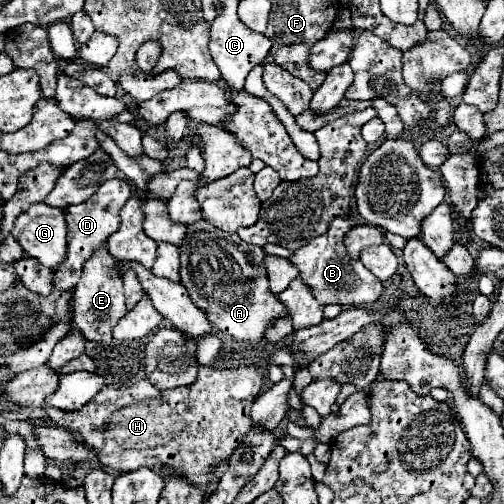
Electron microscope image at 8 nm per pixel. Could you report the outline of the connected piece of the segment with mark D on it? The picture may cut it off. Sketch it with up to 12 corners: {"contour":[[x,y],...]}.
{"contour":[[103,182],[69,206],[67,256],[53,286],[73,292],[85,260],[121,226],[129,184]]}

